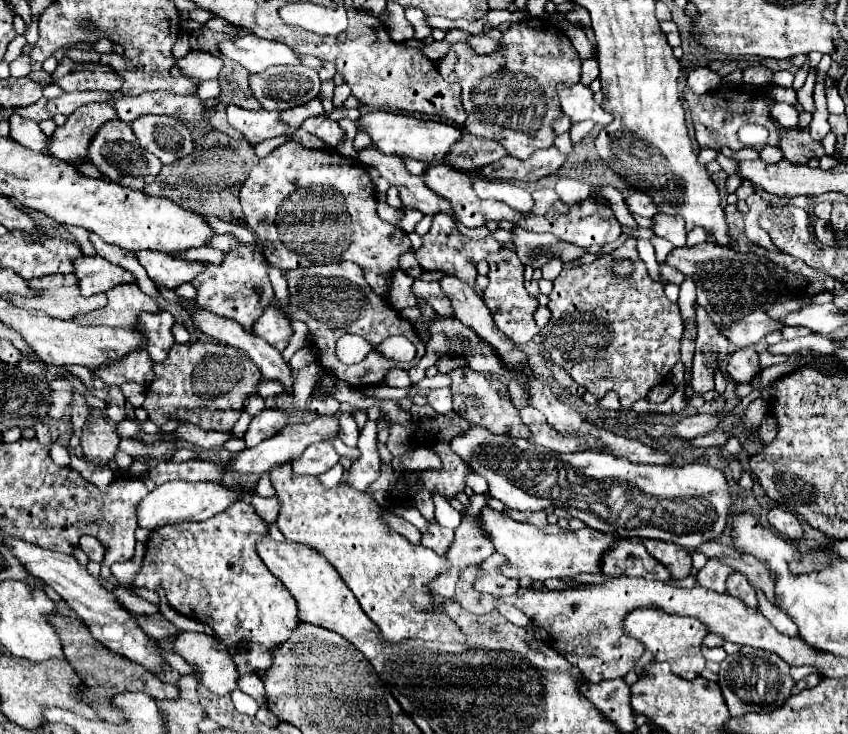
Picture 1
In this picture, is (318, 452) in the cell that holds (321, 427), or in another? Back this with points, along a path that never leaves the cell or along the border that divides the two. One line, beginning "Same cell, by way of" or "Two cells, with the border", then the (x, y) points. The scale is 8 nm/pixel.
Two cells, with the border (291, 462), (293, 459), (299, 458), (303, 454), (303, 451), (305, 451), (305, 449), (307, 447), (310, 447), (313, 443), (330, 440)

